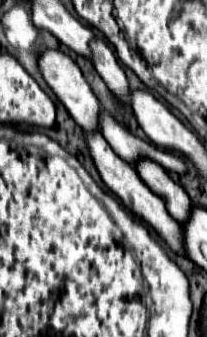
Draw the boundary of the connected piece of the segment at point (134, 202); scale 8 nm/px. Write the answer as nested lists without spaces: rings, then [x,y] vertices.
[[[87,133],[85,139],[87,139],[91,157],[93,157],[95,165],[97,165],[97,171],[99,171],[103,183],[123,201],[123,205],[125,205],[131,213],[135,213],[139,219],[143,219],[145,223],[149,223],[149,225],[159,233],[159,237],[167,243],[167,247],[169,247],[173,253],[177,253],[177,255],[181,255],[181,257],[187,257],[185,245],[181,247],[181,225],[179,225],[173,217],[169,217],[169,213],[167,213],[165,203],[161,201],[161,197],[153,195],[153,191],[141,181],[141,177],[137,175],[137,171],[135,171],[129,163],[125,163],[121,157],[117,157],[117,155],[113,153],[113,149],[109,147],[109,143],[107,143],[99,133]]]

